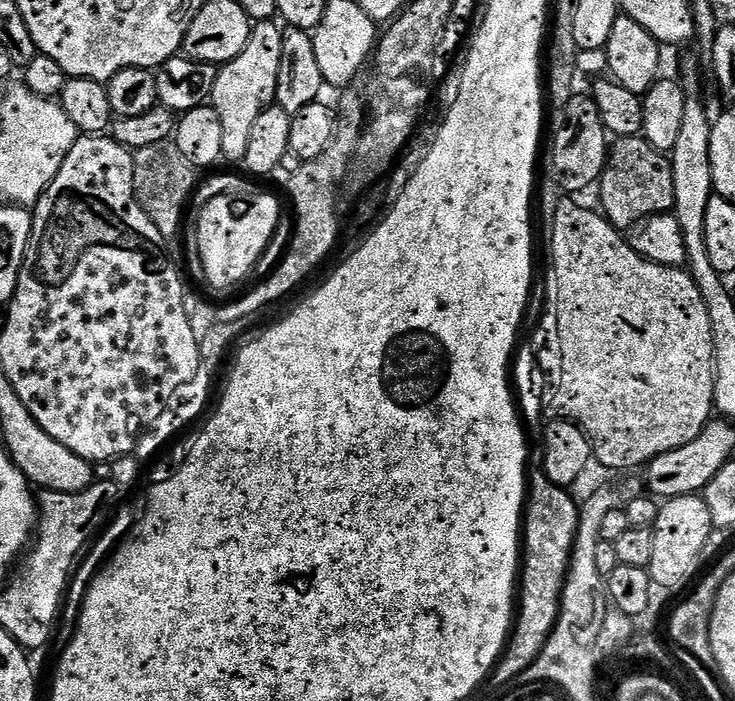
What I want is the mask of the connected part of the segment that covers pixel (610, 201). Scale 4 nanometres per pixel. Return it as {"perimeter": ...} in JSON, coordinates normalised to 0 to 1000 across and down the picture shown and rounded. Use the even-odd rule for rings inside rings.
{"perimeter":[[[875,193],[845,194],[829,210],[827,233],[816,248],[815,268],[815,295],[820,307],[845,328],[864,327],[887,308],[913,304],[920,294],[914,230],[905,218],[884,208]]]}

